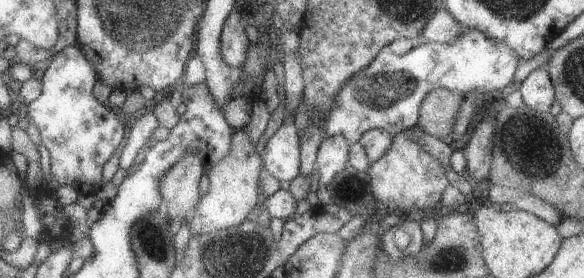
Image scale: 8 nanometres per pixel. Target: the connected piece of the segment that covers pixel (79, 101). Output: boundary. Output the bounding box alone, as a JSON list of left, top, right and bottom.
[28,45,125,195]

